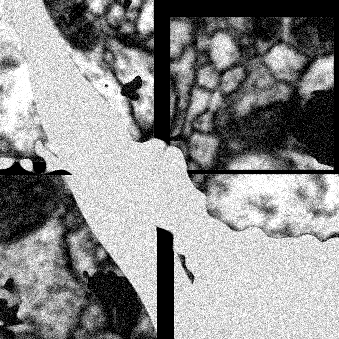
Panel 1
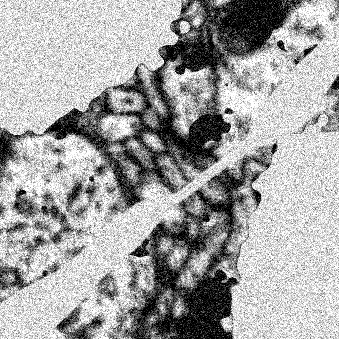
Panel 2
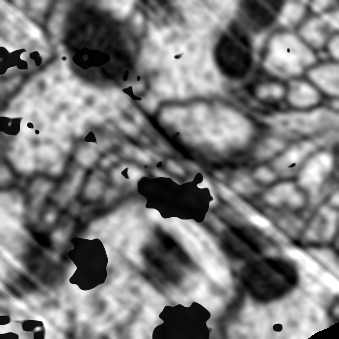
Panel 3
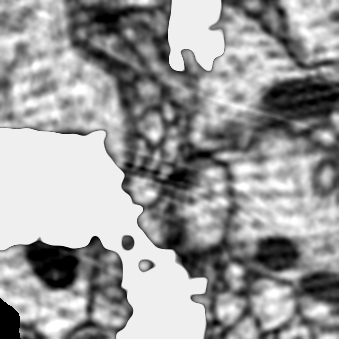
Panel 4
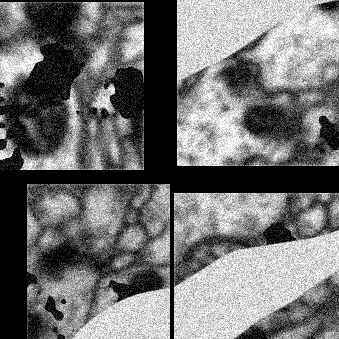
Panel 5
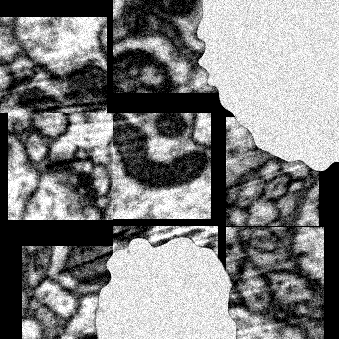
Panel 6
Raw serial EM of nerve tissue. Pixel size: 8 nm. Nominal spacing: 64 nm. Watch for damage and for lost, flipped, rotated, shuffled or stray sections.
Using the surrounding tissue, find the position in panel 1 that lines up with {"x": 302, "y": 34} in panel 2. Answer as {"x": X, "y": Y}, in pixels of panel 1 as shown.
{"x": 0, "y": 31}

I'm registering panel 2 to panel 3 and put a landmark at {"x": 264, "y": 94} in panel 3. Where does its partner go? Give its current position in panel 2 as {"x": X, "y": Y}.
{"x": 195, "y": 20}

